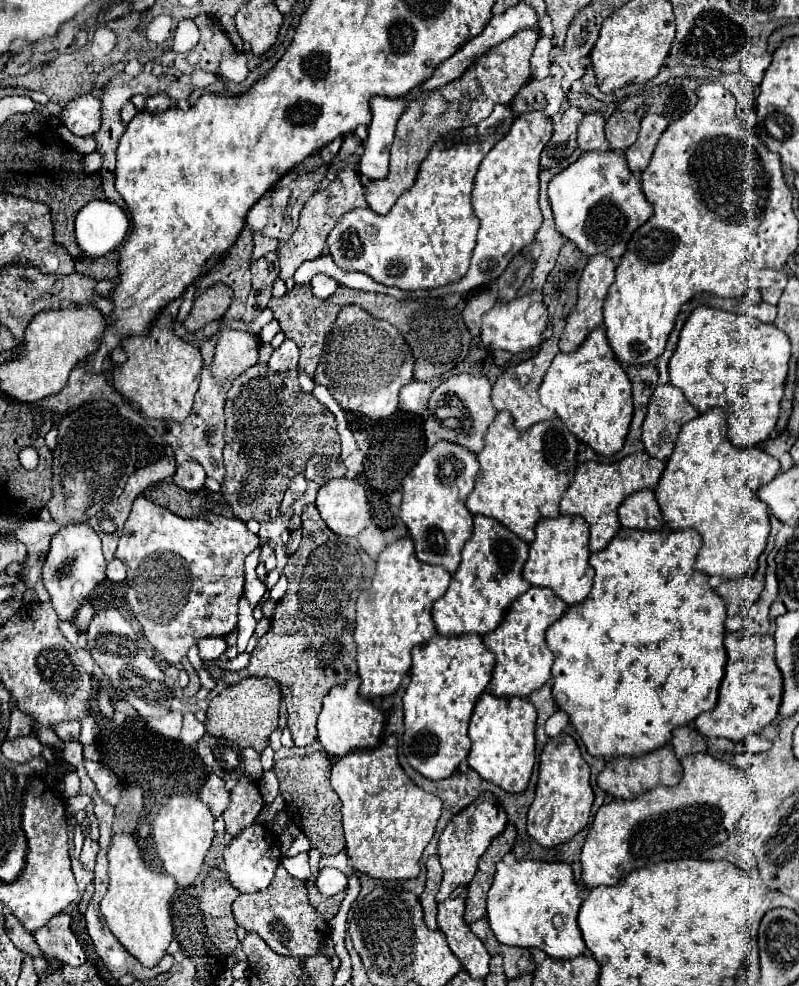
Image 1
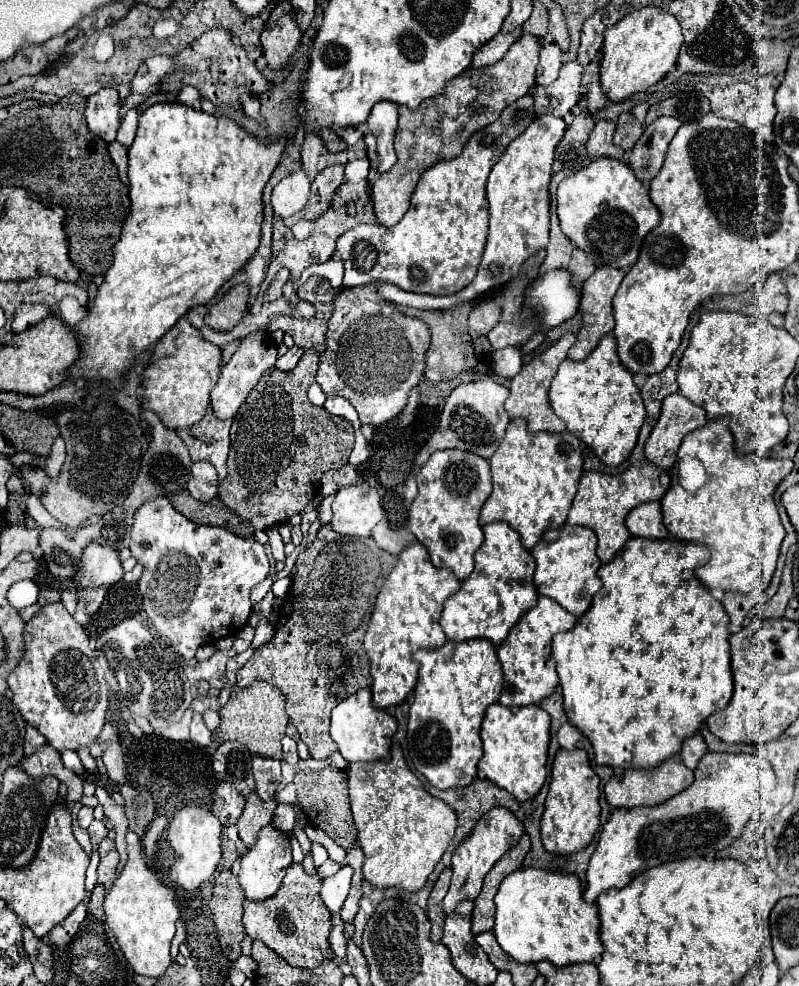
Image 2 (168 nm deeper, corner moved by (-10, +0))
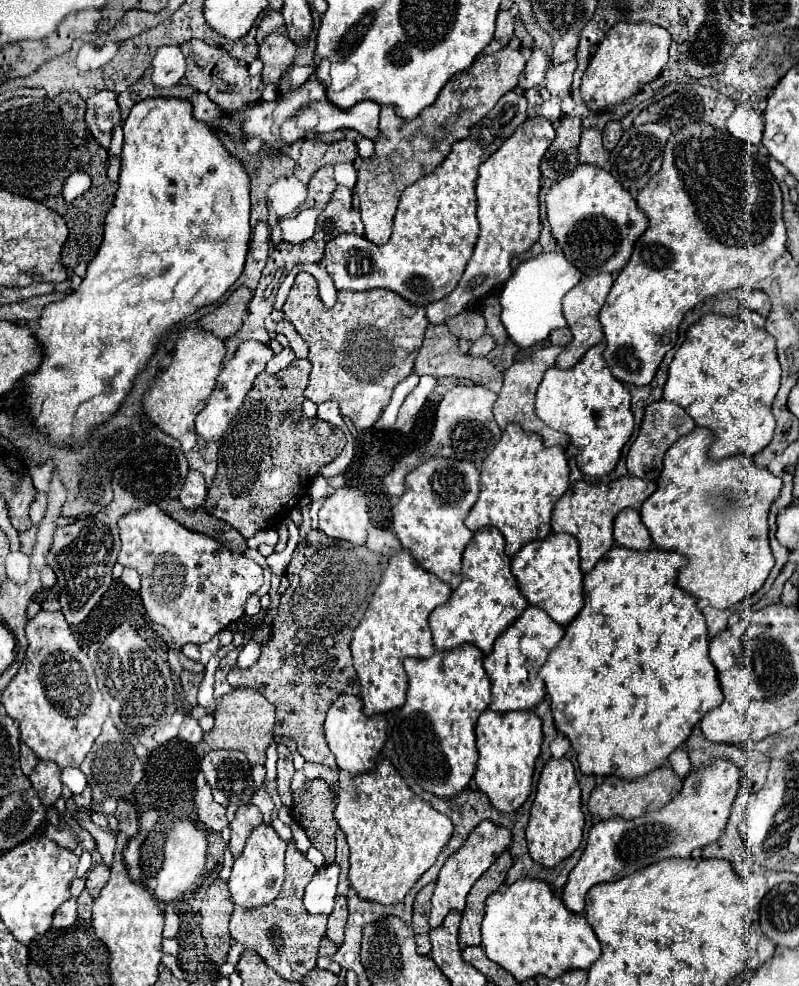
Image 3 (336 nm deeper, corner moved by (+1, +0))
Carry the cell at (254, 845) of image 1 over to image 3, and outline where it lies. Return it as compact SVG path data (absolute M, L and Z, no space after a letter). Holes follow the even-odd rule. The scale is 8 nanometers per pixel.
M261 824L251 832L251 836L243 848L243 854L233 864L231 878L229 878L231 900L237 906L241 906L245 910L259 908L259 906L271 904L279 896L283 878L285 878L285 862L283 862L285 846L287 846L287 842L281 840L277 836L277 832L273 830L273 826L269 826L269 824Z

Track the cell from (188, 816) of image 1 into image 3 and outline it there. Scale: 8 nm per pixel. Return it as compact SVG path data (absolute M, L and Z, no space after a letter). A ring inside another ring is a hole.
M177 820L165 840L165 860L157 874L157 888L153 890L153 896L161 902L171 902L179 898L183 892L187 892L195 884L197 876L205 866L205 848L207 848L205 830L199 830L189 820Z

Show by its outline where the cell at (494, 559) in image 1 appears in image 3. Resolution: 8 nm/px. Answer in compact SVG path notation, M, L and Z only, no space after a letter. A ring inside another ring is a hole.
M493 526L481 528L463 552L463 582L453 590L447 604L437 606L429 616L433 632L433 644L437 650L451 650L461 644L477 646L485 656L493 650L497 636L513 624L521 612L529 606L525 596L517 588L517 580L511 574L511 560L505 554L505 538Z

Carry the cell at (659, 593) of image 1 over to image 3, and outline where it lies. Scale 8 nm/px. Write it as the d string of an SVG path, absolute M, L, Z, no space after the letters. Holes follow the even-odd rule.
M613 546L607 556L603 560L599 560L595 564L595 568L585 574L583 578L583 588L585 588L585 606L581 608L581 612L577 614L577 618L565 628L565 636L559 642L559 646L549 654L547 662L543 664L543 668L539 670L539 676L545 682L547 694L551 696L551 712L553 712L553 720L559 732L563 732L573 750L577 752L577 762L579 762L579 770L583 774L593 774L593 776L609 776L615 774L619 778L641 778L657 768L661 768L669 754L673 750L677 750L687 738L689 732L693 730L693 726L697 722L701 722L701 718L717 708L723 702L723 692L719 688L719 680L717 680L717 672L709 660L709 638L707 638L707 628L705 628L705 618L701 616L699 608L697 608L697 600L693 596L689 596L687 592L683 592L681 588L677 588L677 576L679 570L687 564L687 558L677 554L677 552L665 552L665 550L645 550L645 552L637 552L637 550L627 550L621 546ZM565 714L569 714L573 718L573 722L565 722Z

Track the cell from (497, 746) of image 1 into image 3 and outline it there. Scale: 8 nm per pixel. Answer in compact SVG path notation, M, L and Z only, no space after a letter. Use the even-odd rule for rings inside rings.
M485 710L475 726L477 734L477 750L479 750L479 762L475 770L475 782L481 792L485 792L499 812L513 812L531 794L533 784L533 770L535 760L541 752L541 720L535 716L535 712L523 710L523 712L493 712Z

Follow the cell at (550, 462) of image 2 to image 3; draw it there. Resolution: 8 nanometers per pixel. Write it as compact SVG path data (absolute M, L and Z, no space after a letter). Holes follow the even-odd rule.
M509 424L503 432L499 444L493 448L493 452L483 460L481 464L481 478L479 478L479 500L475 502L475 508L469 512L465 526L471 532L481 530L483 526L495 526L507 540L507 554L513 556L519 552L527 542L531 540L545 540L551 532L551 512L555 502L567 492L569 488L569 466L567 458L561 446L543 446L543 440L539 434L525 432L519 424Z

